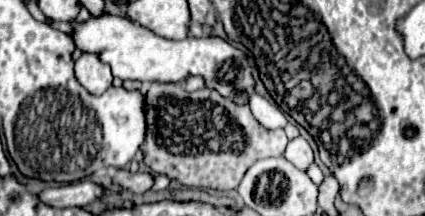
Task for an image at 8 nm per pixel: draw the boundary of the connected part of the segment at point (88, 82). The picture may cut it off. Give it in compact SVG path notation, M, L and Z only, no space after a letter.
M82 54L74 62L74 74L90 94L102 94L112 86L110 66L102 64L94 54Z

